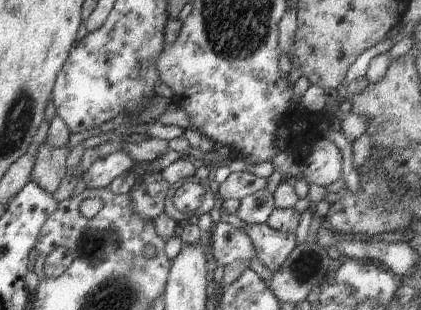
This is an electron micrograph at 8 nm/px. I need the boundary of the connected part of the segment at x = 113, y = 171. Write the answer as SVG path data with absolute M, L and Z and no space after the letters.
M123 150L95 159L82 175L85 188L106 189L114 178L130 170L134 163L131 154Z

